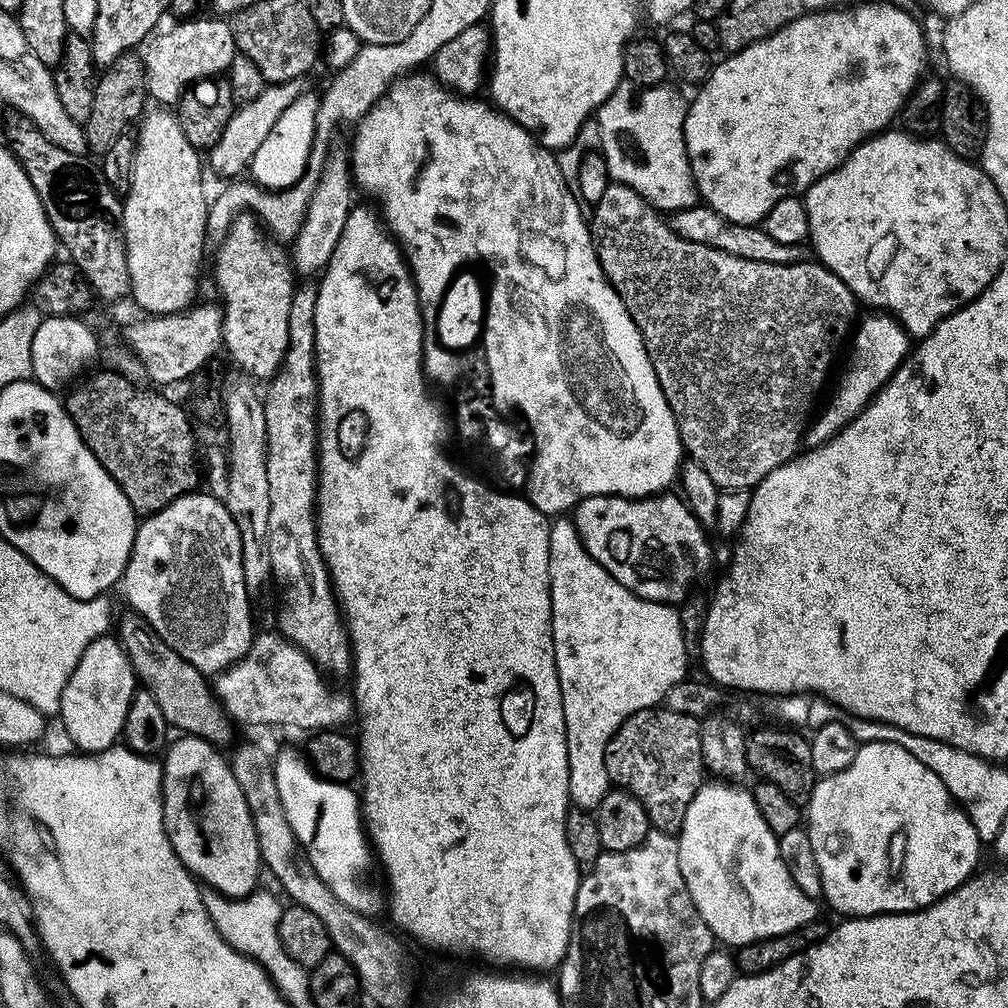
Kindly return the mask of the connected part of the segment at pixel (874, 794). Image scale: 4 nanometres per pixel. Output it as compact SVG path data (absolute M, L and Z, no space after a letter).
M870 742L861 744L858 754L854 754L854 762L833 776L821 776L816 781L812 797L806 802L806 827L810 834L810 846L814 846L814 858L818 858L818 870L822 874L823 899L839 915L844 918L859 918L862 916L883 916L886 912L918 912L921 908L930 906L935 900L941 900L958 886L962 886L977 871L976 863L980 860L982 841L974 830L970 818L964 809L952 799L946 790L942 778L930 770L930 766L922 766L910 750L902 750L902 746L890 742Z

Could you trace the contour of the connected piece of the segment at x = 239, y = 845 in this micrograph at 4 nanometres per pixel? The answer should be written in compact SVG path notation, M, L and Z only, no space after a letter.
M187 734L176 739L167 745L162 756L164 829L170 838L170 846L201 885L213 892L220 892L229 900L241 900L243 896L257 891L262 867L258 838L254 834L254 822L250 818L250 806L246 806L246 798L242 798L242 790L234 778L231 763L226 759L225 753L224 756L220 753L223 751L217 745Z

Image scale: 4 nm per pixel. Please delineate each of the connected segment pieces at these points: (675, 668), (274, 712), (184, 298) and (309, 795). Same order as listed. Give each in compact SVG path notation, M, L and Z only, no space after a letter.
M556 518L550 524L550 602L552 603L552 641L562 690L562 712L566 718L569 801L575 807L595 810L610 790L606 770L606 746L610 738L635 712L664 704L670 686L678 686L688 675L690 661L683 649L682 626L673 605L659 604L635 596L618 582L586 550L576 533L575 523Z
M272 632L257 633L243 658L215 677L217 700L233 721L248 726L282 724L317 732L343 727L351 716L353 719L353 697L347 691L332 690L323 671L300 648Z
M158 110L162 112L149 111L143 117L139 125L140 132L136 136L136 153L132 163L132 181L128 187L126 195L123 197L124 219L122 227L124 229L124 245L126 246L126 262L130 266L130 286L132 287L131 299L136 299L136 304L140 308L145 308L146 313L157 316L166 316L172 313L181 313L185 311L197 299L196 296L196 275L200 272L200 263L204 260L204 244L208 234L208 208L210 196L204 193L204 176L200 173L200 164L202 168L201 153L190 142L186 142L186 134L182 134L180 123L176 121L175 115L168 110Z
M284 748L275 753L276 781L278 794L282 794L282 807L286 809L286 819L310 858L318 878L354 910L365 914L382 908L382 896L372 888L364 888L364 875L368 863L373 863L374 852L364 827L362 800L355 787L325 780L316 774L311 763L292 748Z

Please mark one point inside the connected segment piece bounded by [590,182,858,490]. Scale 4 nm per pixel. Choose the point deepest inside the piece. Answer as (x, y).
(742, 348)

